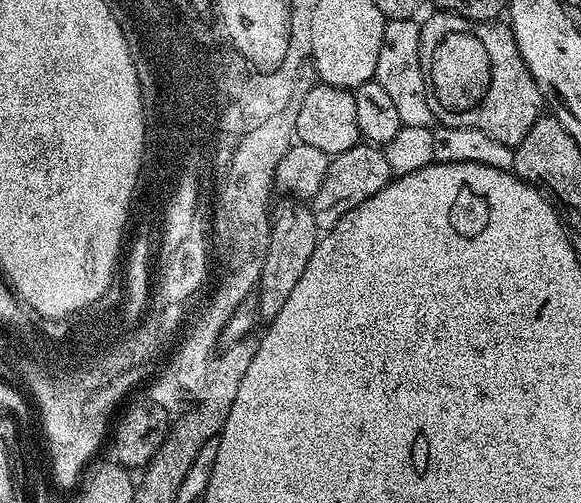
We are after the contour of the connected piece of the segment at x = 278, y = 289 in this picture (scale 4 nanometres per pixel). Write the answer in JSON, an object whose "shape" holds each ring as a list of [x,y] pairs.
{"shape":[[[289,203],[289,215],[272,218],[273,230],[267,245],[267,259],[263,259],[263,275],[255,290],[257,315],[265,323],[273,321],[275,315],[279,315],[283,303],[287,303],[295,283],[299,283],[299,275],[303,275],[307,263],[311,263],[311,255],[319,240],[319,230],[312,208],[305,203],[293,203],[293,213],[299,219],[291,217],[291,203]]]}

